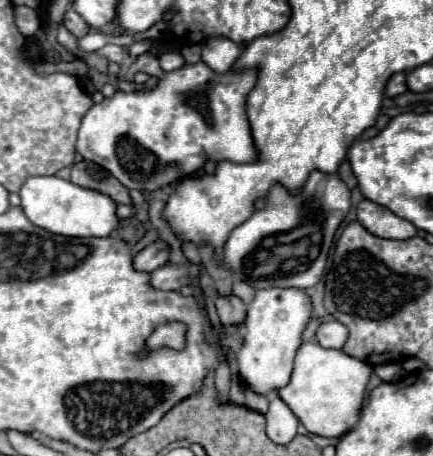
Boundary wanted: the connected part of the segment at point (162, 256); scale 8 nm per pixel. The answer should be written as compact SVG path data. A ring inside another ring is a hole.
M153 241L135 255L135 269L151 273L157 267L165 265L167 261L169 261L169 245L165 241Z

